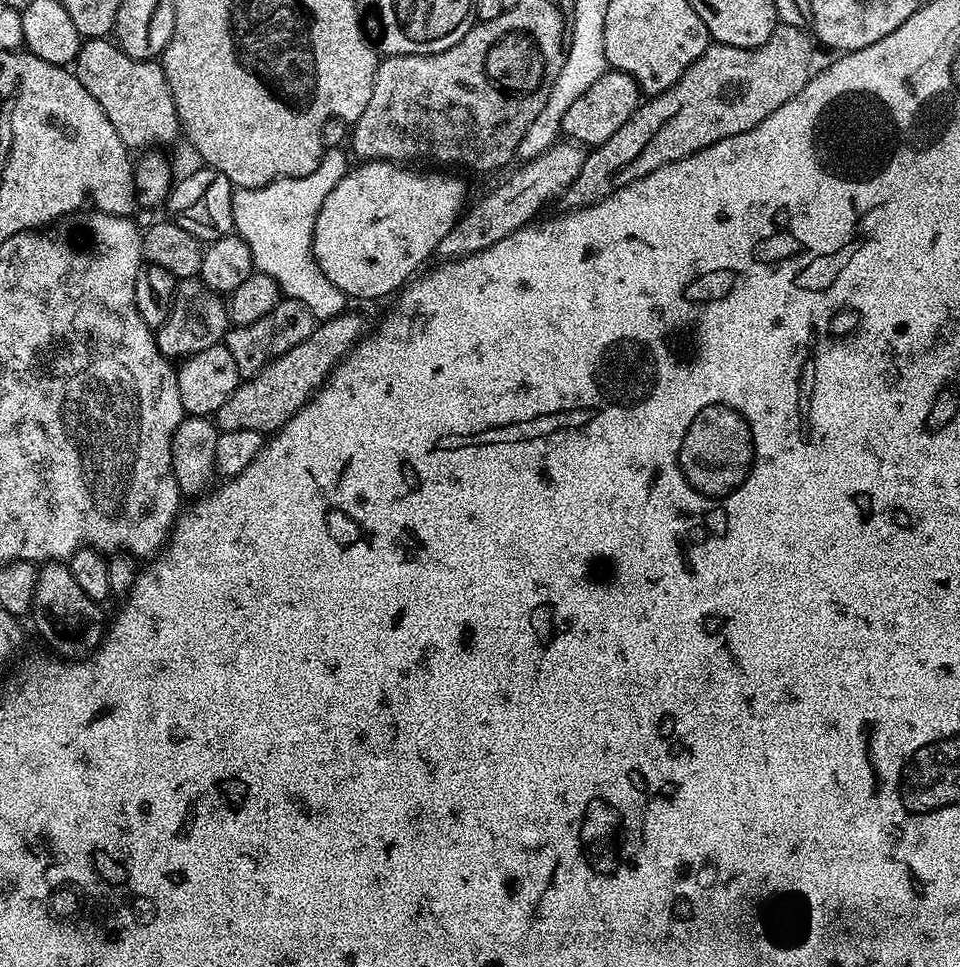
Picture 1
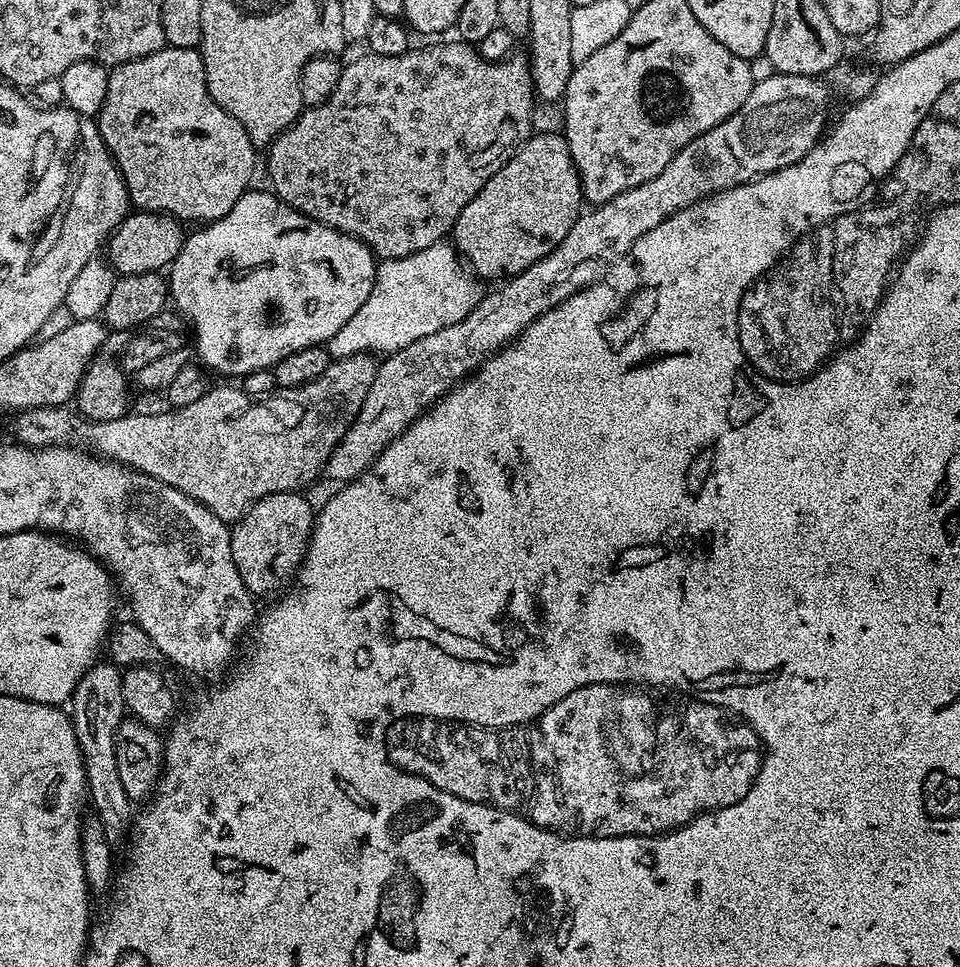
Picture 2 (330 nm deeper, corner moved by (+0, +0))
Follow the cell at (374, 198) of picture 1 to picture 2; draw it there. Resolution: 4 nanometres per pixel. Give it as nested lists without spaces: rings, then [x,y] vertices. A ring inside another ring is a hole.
[[[255,190],[244,192],[242,198],[238,198],[238,202],[234,202],[234,210],[230,210],[230,214],[226,214],[221,220],[214,220],[197,228],[200,229],[193,236],[191,233],[185,239],[182,250],[170,266],[166,279],[171,303],[188,320],[192,319],[192,328],[196,331],[196,352],[200,355],[198,357],[199,363],[212,374],[217,372],[220,376],[243,378],[263,368],[275,369],[278,362],[282,362],[307,348],[319,348],[327,345],[328,340],[334,338],[334,334],[338,334],[338,330],[342,330],[342,326],[346,326],[346,322],[350,322],[350,318],[354,318],[354,314],[358,314],[362,302],[366,302],[366,298],[370,298],[370,290],[376,281],[378,260],[367,245],[346,233],[324,225],[320,221],[304,216],[303,213],[291,208],[290,205],[281,201],[268,190],[265,192],[255,192]]]

